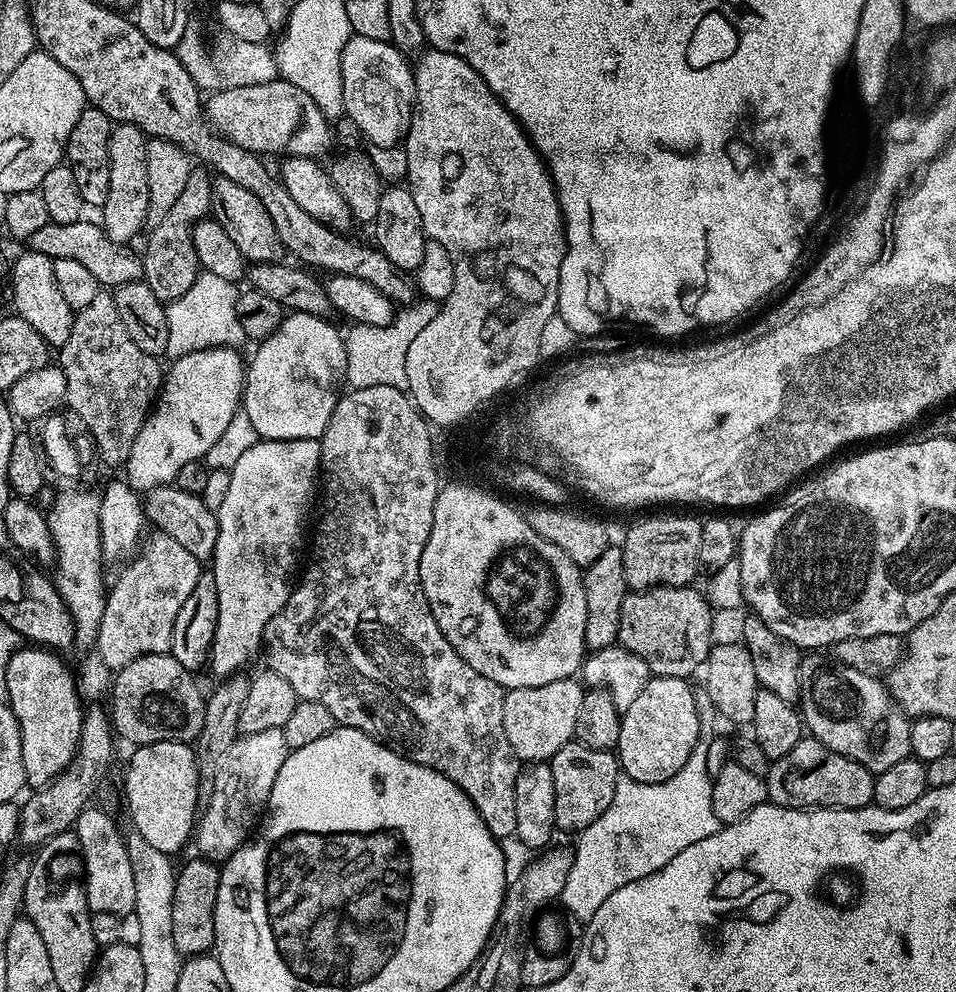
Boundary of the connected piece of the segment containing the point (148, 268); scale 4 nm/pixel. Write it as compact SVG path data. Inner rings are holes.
M193 170L190 182L186 182L178 202L171 208L170 214L162 218L157 228L147 233L148 245L142 251L144 262L144 283L154 290L159 300L171 302L182 298L190 286L194 286L196 277L202 269L198 262L198 254L194 254L194 238L192 231L199 220L205 219L212 211L212 181L213 177L204 170ZM208 175L208 176L207 176Z

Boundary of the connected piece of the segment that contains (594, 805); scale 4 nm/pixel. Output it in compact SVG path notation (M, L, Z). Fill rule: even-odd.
M570 742L551 758L554 774L554 818L562 833L579 834L586 831L610 806L618 775L618 760L612 752L594 750L579 742Z

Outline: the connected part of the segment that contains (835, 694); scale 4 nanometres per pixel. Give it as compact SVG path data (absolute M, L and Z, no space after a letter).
M804 654L798 666L798 711L813 737L830 750L878 773L912 755L912 720L905 716L883 679L850 670L824 654Z

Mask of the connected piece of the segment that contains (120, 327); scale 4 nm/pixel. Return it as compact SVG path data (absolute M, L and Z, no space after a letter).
M100 291L89 305L73 315L70 337L58 350L58 366L66 376L67 398L65 405L69 407L86 426L99 452L97 459L105 466L121 467L128 460L130 447L138 430L144 424L145 418L151 412L151 407L159 395L163 384L164 368L155 356L148 356L144 351L130 342L126 328L119 317L112 293Z

